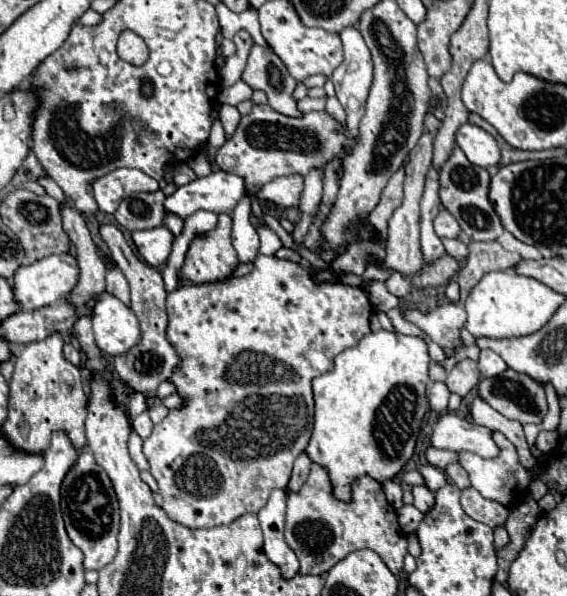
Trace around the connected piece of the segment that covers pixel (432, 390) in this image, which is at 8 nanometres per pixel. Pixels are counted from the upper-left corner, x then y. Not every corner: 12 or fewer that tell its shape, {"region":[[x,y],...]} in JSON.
{"region":[[445,383],[429,385],[429,407],[445,413],[449,401]]}

